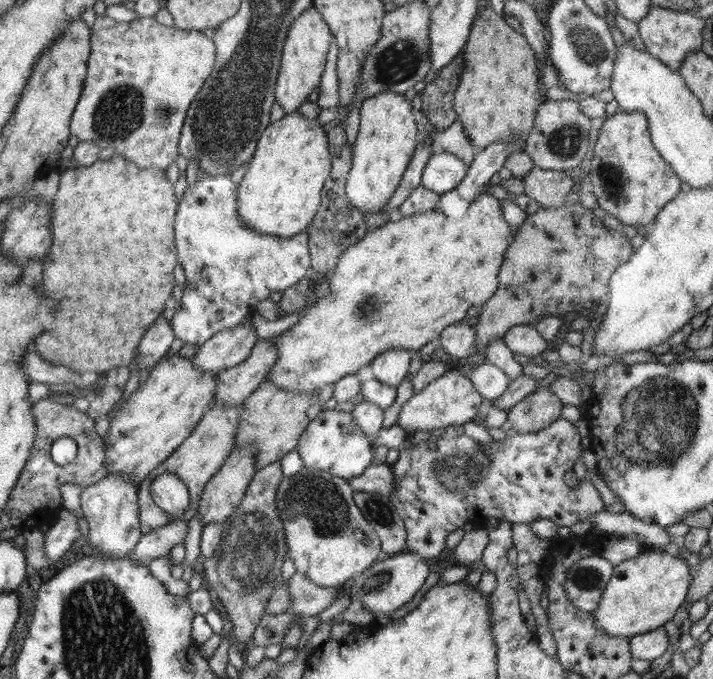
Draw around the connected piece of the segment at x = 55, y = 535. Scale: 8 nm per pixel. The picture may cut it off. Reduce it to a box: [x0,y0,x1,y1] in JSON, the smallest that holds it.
[44,508,84,563]

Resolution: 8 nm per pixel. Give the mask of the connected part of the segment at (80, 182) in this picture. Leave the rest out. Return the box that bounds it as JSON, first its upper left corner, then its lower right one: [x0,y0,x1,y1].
[36,155,178,377]

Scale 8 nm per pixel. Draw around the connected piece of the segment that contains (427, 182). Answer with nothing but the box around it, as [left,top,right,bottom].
[421,152,468,194]

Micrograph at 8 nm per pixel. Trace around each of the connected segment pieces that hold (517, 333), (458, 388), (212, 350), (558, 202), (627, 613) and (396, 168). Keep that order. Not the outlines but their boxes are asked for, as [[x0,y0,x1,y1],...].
[[503,325,551,358],[396,367,485,436],[190,322,258,376],[522,167,574,208],[592,549,690,638],[345,91,419,214]]

